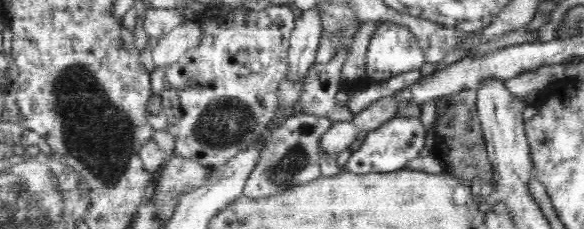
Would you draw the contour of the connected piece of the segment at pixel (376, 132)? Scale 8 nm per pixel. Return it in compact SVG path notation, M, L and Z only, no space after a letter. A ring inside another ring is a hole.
M397 114L393 119L387 120L387 123L367 132L360 148L352 153L344 168L357 174L395 173L405 169L407 163L419 157L421 150L425 148L426 134L427 128L420 118L405 118Z

